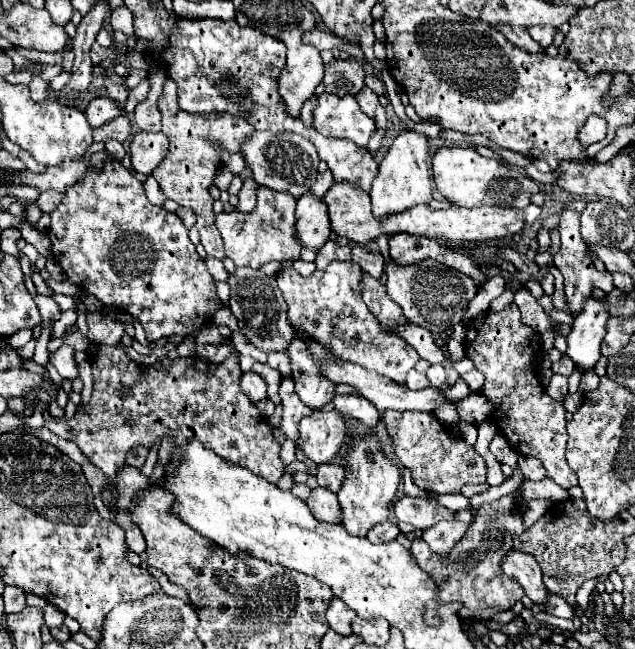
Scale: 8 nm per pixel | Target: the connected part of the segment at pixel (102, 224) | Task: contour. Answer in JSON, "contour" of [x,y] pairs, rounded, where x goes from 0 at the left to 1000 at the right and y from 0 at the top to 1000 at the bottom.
{"contour":[[[189,247],[161,253],[161,265],[142,265],[135,277],[110,287],[79,336],[76,367],[82,370],[82,391],[107,431],[148,453],[164,468],[214,487],[233,527],[246,527],[271,515],[302,518],[337,487],[340,478],[353,471],[340,453],[337,428],[296,367],[296,351],[287,345],[280,330],[236,314],[227,299],[227,284],[208,271]]]}

